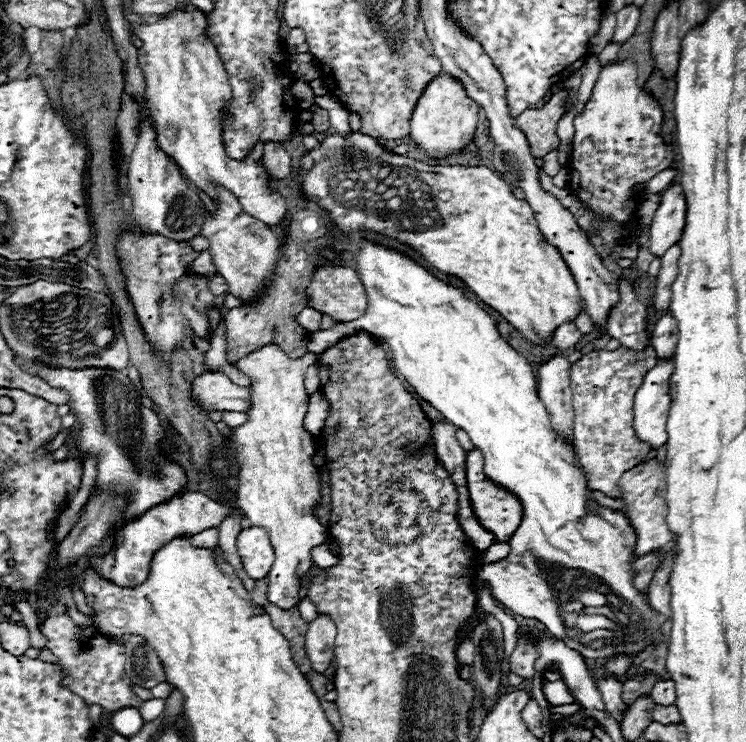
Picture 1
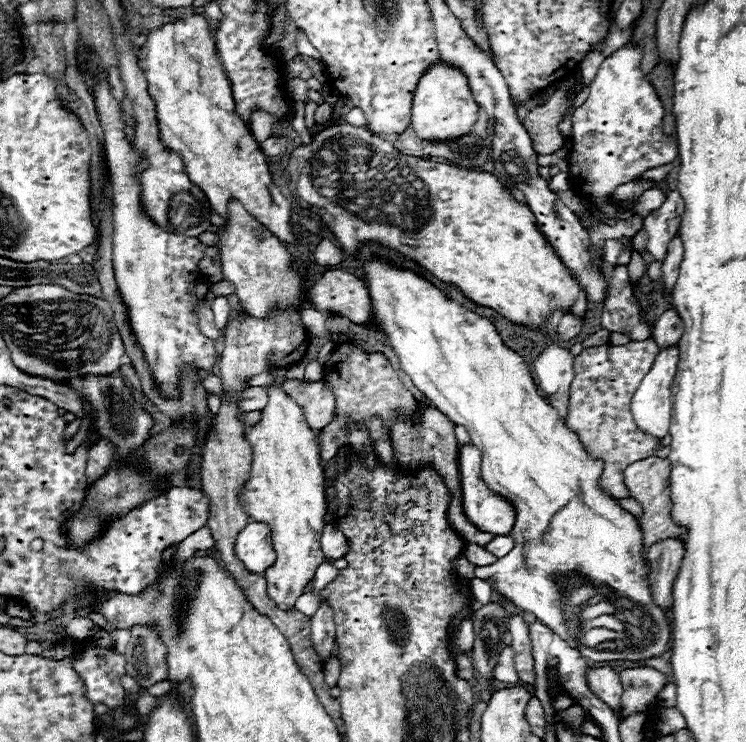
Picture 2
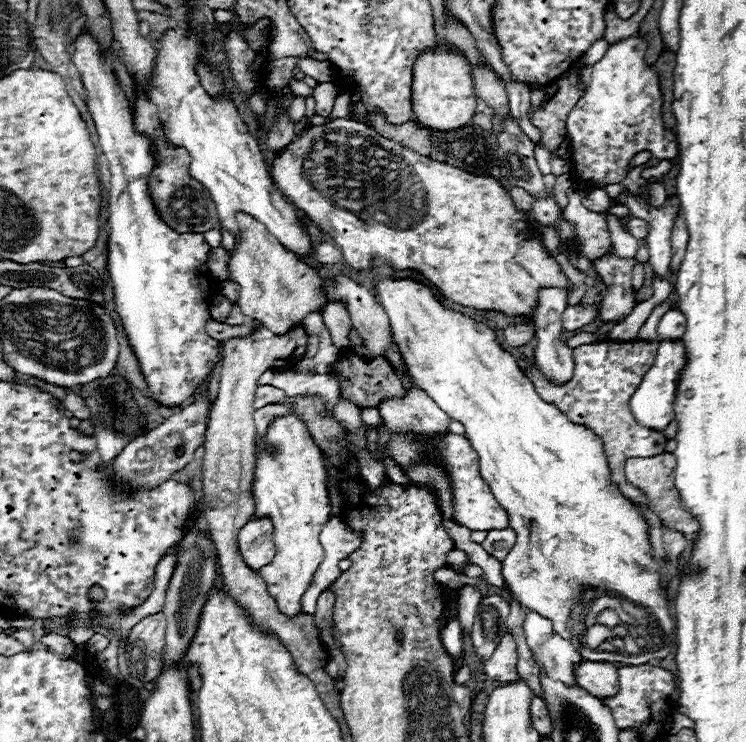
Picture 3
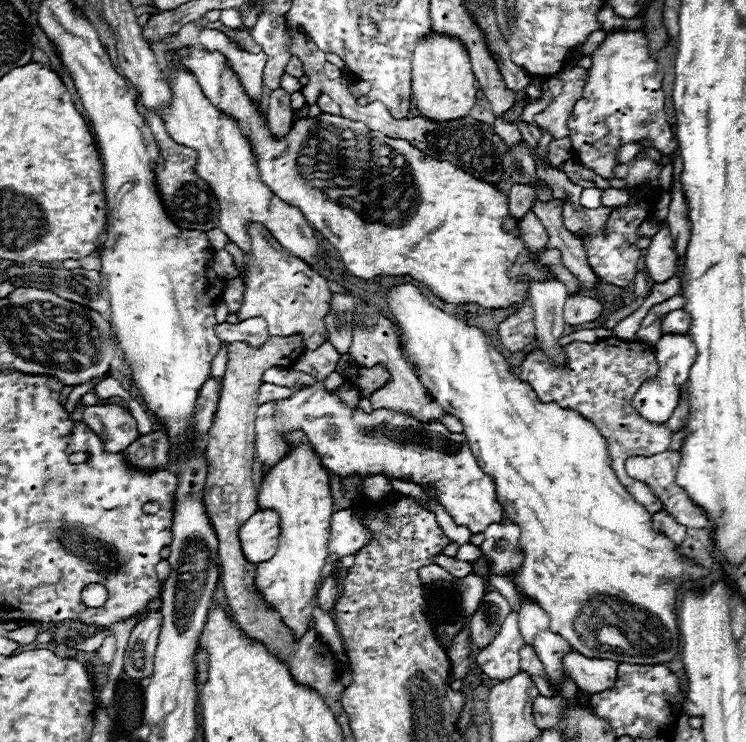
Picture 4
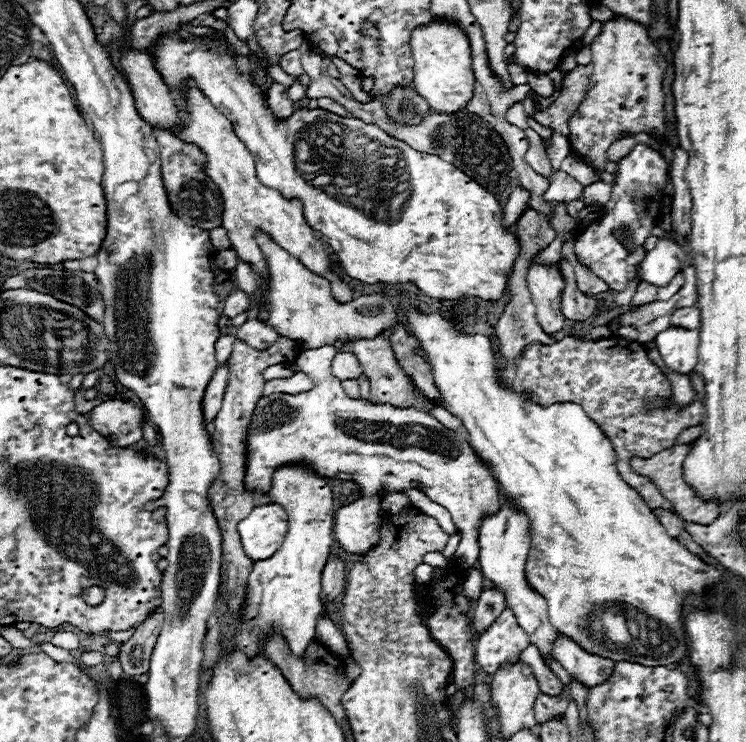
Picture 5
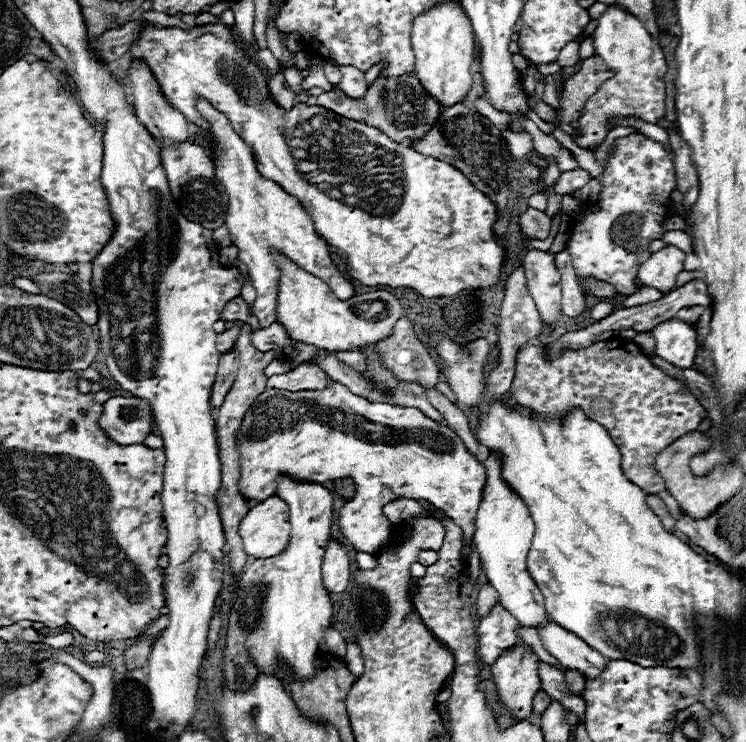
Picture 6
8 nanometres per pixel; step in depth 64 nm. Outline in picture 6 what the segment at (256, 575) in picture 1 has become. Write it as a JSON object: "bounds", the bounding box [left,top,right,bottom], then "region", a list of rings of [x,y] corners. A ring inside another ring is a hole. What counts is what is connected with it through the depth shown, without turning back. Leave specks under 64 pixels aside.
{"bounds":[238,496,292,558],"region":[[[276,496],[254,506],[238,528],[244,552],[252,558],[270,558],[280,554],[286,548],[292,530],[288,514],[288,506]]]}

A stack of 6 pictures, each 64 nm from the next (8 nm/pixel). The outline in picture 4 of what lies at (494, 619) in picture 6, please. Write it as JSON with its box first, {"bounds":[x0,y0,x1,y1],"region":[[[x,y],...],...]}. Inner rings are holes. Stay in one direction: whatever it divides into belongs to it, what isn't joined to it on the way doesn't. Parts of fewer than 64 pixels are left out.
{"bounds":[478,614,524,680],"region":[[[508,614],[500,634],[494,642],[478,652],[478,666],[482,672],[494,680],[506,680],[518,674],[518,652],[524,646],[522,634],[518,630],[516,614]]]}

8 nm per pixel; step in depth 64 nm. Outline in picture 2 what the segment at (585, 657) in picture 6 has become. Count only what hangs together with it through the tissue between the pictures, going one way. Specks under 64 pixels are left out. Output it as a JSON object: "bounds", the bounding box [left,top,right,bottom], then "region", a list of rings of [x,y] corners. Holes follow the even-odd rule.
{"bounds":[588,666,622,712],"region":[[[604,666],[604,668],[588,668],[588,684],[592,684],[592,692],[600,696],[614,712],[620,710],[620,696],[622,696],[622,684],[618,678],[618,672]]]}

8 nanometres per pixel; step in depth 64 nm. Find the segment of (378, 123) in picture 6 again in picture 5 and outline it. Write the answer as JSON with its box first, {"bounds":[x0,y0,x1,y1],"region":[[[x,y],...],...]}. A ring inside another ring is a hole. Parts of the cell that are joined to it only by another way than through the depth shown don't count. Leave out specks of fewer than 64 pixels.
{"bounds":[318,86,430,124],"region":[[[412,86],[408,88],[394,88],[394,92],[386,98],[382,98],[384,110],[394,120],[404,120],[408,124],[416,124],[416,120],[422,120],[430,114],[430,108],[424,98],[416,94]],[[318,98],[318,106],[320,106],[322,110],[334,112],[334,114],[338,114],[338,116],[348,116],[348,112],[346,112],[340,104],[336,104],[332,98]]]}

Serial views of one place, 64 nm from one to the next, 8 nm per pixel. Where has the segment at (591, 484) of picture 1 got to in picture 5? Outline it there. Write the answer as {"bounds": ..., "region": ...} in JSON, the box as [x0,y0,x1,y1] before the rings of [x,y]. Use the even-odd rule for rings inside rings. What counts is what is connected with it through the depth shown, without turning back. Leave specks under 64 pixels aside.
{"bounds":[514,336,704,510],"region":[[[566,336],[556,344],[542,346],[530,344],[520,360],[514,380],[516,392],[528,392],[532,400],[540,406],[548,404],[578,404],[584,408],[586,416],[592,418],[606,438],[612,442],[616,452],[616,468],[626,484],[630,484],[640,498],[652,508],[670,510],[668,500],[660,494],[660,490],[644,476],[636,476],[628,470],[630,458],[650,458],[660,450],[672,448],[676,436],[688,428],[696,426],[702,416],[704,408],[700,402],[692,402],[686,410],[678,412],[672,404],[668,410],[654,410],[644,412],[644,400],[654,396],[670,396],[670,382],[666,380],[664,372],[648,358],[646,348],[640,342],[622,340],[622,338],[604,338],[596,342],[580,342],[574,336]]]}

